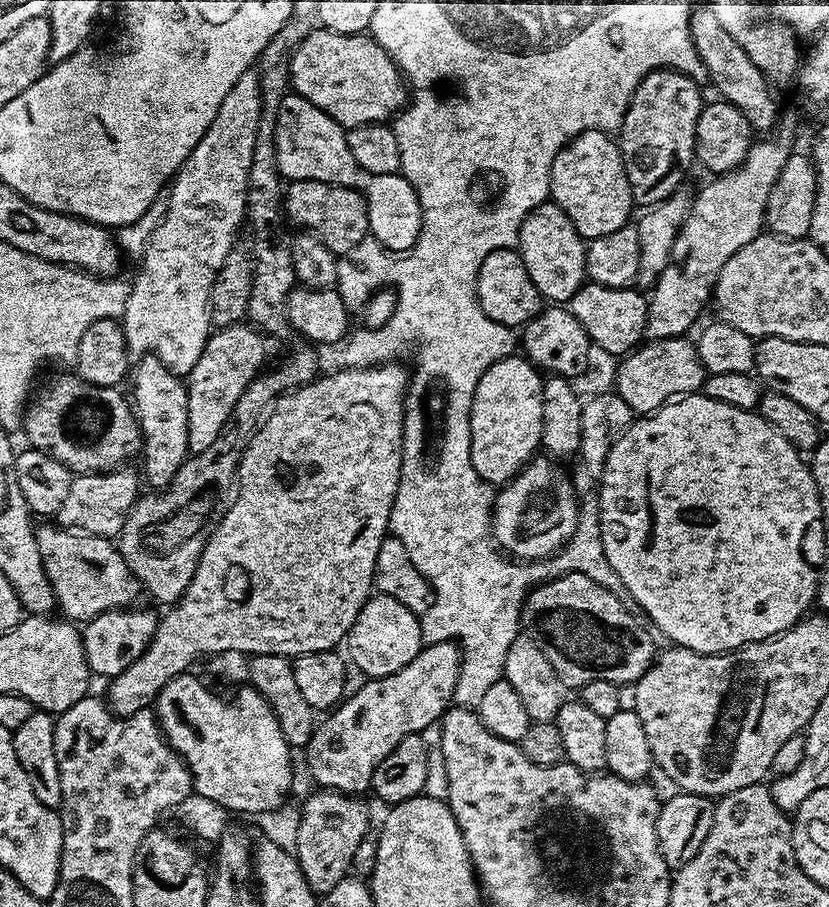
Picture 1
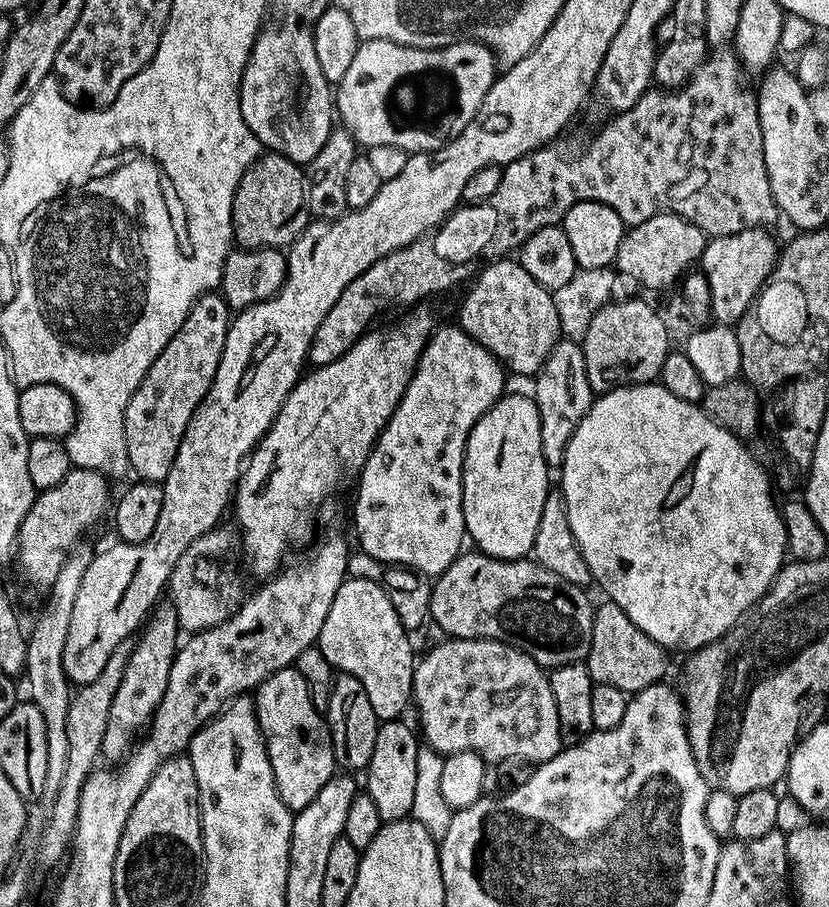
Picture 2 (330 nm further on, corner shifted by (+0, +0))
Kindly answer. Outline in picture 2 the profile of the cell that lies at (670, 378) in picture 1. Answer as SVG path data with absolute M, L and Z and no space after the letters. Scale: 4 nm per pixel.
M644 300L609 302L598 309L590 318L582 347L586 358L586 378L596 394L624 388L627 384L655 381L670 351L668 328L663 318Z

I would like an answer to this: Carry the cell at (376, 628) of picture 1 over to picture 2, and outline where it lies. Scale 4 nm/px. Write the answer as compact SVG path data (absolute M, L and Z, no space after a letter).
M345 578L342 582L342 586L338 586L338 594L334 594L334 603L330 605L330 614L326 614L326 622L322 622L322 630L320 631L320 639L318 641L318 647L322 650L322 654L326 654L326 658L332 664L333 669L339 670L345 676L353 676L354 678L358 678L358 682L362 682L362 686L366 689L366 694L370 698L370 706L374 709L374 714L376 715L377 720L383 722L385 720L399 720L405 714L404 711L409 711L410 705L413 703L412 699L412 674L414 671L414 655L412 656L412 644L408 641L408 636L410 636L409 629L404 628L402 626L402 622L398 618L398 614L394 614L394 606L390 606L390 598L386 598L386 590L382 590L382 586L378 586L374 582L366 582L365 580L354 580L351 578Z

